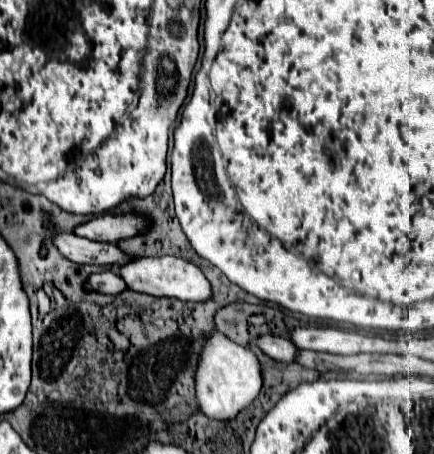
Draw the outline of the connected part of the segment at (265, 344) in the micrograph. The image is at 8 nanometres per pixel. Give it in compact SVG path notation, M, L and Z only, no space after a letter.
M266 335L258 339L258 347L270 355L276 361L284 361L284 363L292 363L298 357L298 347L286 339L286 337L274 337L274 335Z

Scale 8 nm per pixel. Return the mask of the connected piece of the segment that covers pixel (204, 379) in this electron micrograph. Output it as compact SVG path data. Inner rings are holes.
M220 331L212 333L204 343L202 359L198 363L196 373L196 395L202 413L206 413L206 417L210 419L230 421L258 397L260 389L262 389L262 365L256 353L248 347L230 341Z

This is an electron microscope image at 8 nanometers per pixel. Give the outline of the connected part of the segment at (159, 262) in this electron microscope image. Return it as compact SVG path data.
M168 255L168 257L152 257L152 259L136 259L130 265L120 267L120 275L124 277L128 289L148 293L154 297L176 297L182 301L194 301L194 303L204 303L212 297L212 287L210 281L204 277L200 267L194 263Z

